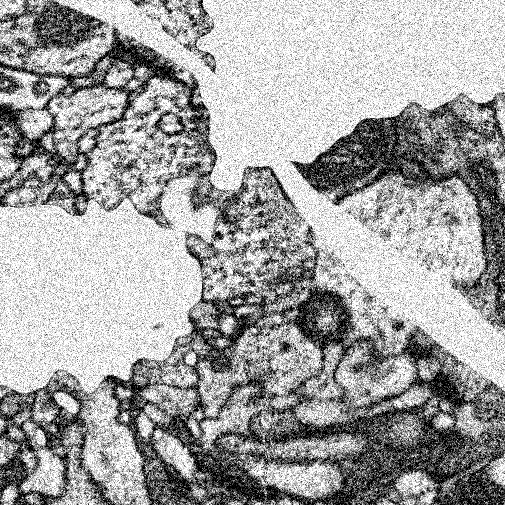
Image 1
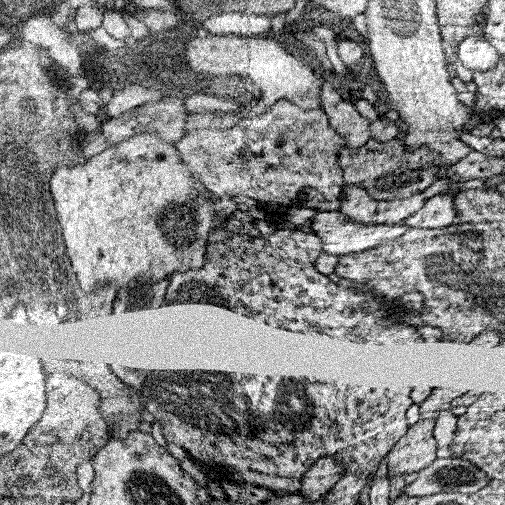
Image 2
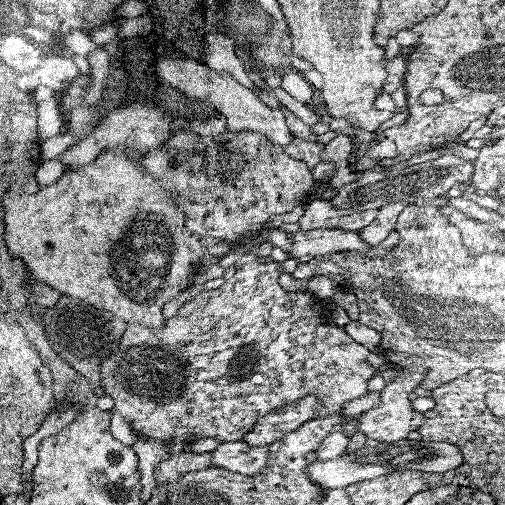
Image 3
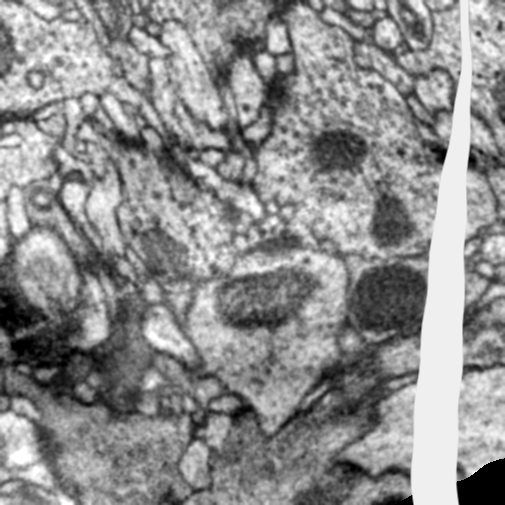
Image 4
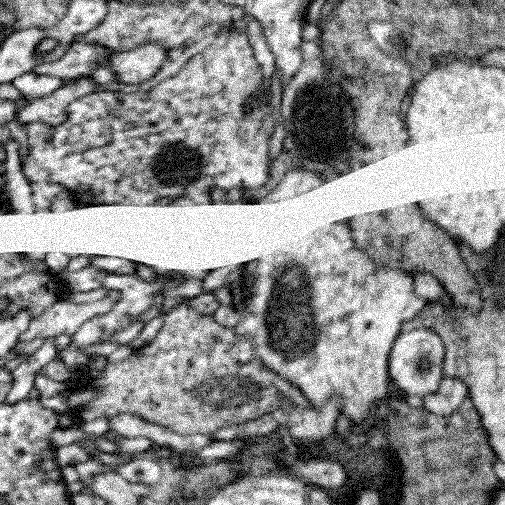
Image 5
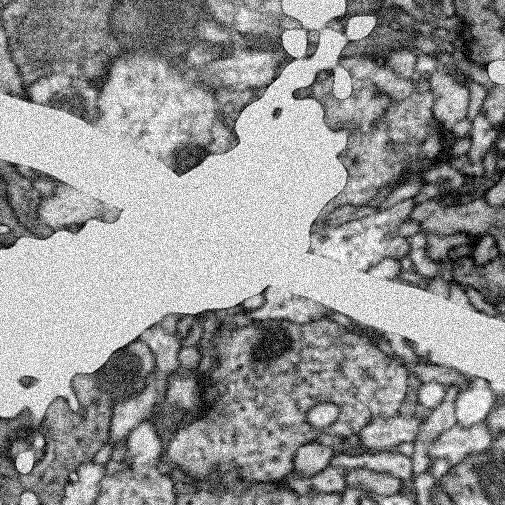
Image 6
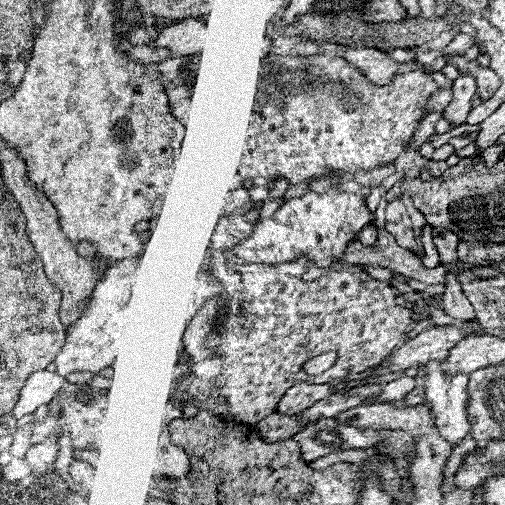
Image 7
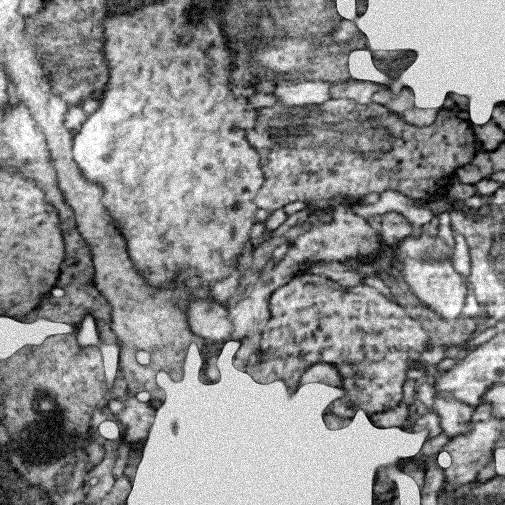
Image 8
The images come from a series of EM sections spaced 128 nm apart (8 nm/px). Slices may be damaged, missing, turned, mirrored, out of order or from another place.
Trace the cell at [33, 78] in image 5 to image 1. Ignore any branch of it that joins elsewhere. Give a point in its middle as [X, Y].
[119, 74]

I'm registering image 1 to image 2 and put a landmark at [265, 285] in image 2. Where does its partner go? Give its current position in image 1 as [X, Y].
[240, 223]

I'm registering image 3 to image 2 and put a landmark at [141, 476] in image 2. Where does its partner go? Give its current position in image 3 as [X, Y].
[85, 468]

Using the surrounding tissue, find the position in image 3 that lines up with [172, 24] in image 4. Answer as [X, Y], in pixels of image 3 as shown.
[403, 242]

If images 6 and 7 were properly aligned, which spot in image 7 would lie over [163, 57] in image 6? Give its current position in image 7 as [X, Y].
[88, 41]

